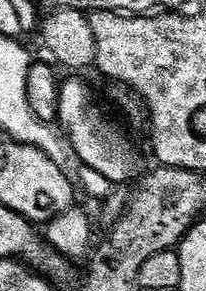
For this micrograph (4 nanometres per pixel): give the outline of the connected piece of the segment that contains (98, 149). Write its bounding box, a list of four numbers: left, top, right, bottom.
[58,76,143,184]

